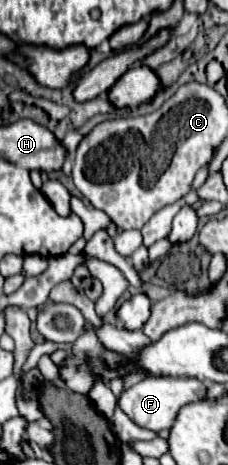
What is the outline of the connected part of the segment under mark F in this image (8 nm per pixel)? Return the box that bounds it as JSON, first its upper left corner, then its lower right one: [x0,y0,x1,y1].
[119,377,207,431]

